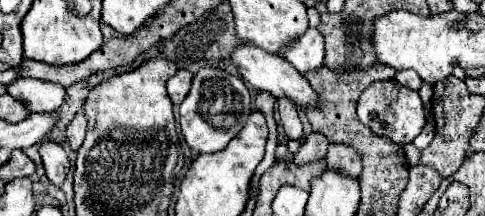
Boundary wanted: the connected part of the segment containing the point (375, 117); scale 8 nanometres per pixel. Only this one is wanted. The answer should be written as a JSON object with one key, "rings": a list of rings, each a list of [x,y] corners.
{"rings":[[[396,80],[370,84],[358,100],[358,116],[374,134],[386,136],[400,146],[410,144],[422,132],[422,128],[426,124],[424,108],[422,108],[422,100],[420,100],[418,92],[398,84]]]}

